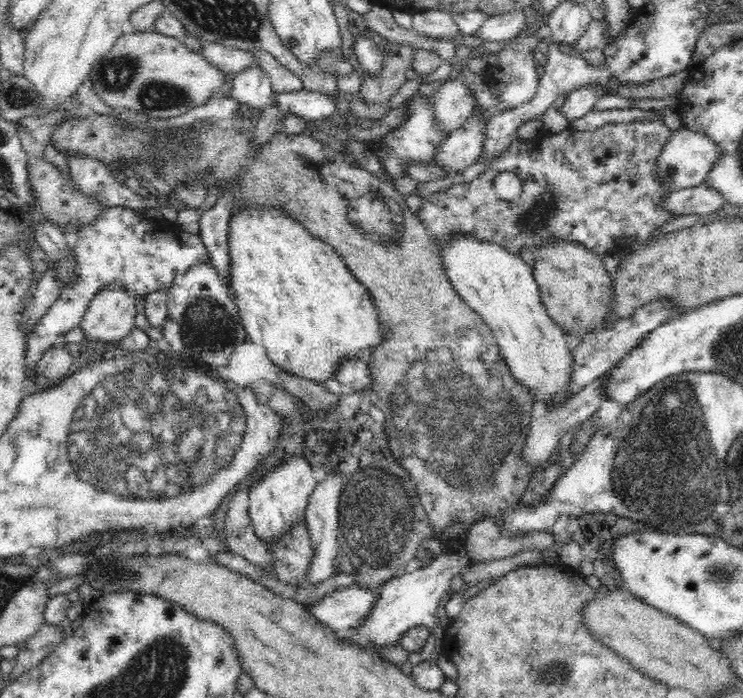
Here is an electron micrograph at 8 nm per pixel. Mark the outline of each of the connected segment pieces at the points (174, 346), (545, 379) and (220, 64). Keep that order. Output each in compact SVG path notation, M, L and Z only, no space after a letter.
M199 262L182 277L176 278L168 291L168 312L162 332L171 350L178 350L190 358L200 358L200 362L206 362L210 366L226 366L236 346L240 346L247 339L247 334L237 305L232 301L226 283L220 279L212 262Z
M456 234L448 243L440 243L438 246L441 248L443 268L447 271L450 283L468 306L492 328L499 346L499 355L506 361L512 380L518 381L530 391L533 402L543 402L547 412L560 408L574 395L568 393L572 385L573 345L563 328L551 319L541 302L540 289L534 279L532 268L520 256L508 253L498 245L478 241L471 234Z
M202 42L202 44L204 47L196 53L206 57L212 65L225 73L231 72L236 75L238 72L250 68L250 66L260 66L260 63L256 61L256 55L252 55L250 51L222 47L215 43Z

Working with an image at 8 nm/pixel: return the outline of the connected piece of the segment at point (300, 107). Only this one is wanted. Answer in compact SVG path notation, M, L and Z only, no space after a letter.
M306 88L296 92L275 93L275 105L281 115L293 114L309 120L324 120L332 113L336 113L338 97L325 92L314 92Z

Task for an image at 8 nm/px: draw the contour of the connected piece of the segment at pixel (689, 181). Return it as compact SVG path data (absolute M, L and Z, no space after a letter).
M682 126L670 135L669 141L662 147L657 160L658 180L672 191L701 185L718 157L718 147L711 138Z

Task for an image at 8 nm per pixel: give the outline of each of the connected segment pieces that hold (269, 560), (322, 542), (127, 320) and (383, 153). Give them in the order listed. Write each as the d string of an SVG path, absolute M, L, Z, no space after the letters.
M226 516L222 533L226 538L226 546L229 550L260 567L274 566L274 557L268 551L268 545L255 535L255 528L252 525L246 528L246 532L242 532L242 536L231 536L227 526L225 526L226 522L228 522L228 516Z
M330 473L326 474L326 479L321 483L317 483L314 492L308 498L308 506L306 506L305 522L309 528L312 541L312 560L307 570L305 582L314 584L316 587L321 582L328 580L334 574L334 570L338 565L336 558L340 555L340 546L338 542L338 524L339 524L339 496L340 496L340 480Z
M116 285L102 288L94 297L80 324L85 338L118 343L135 327L134 297Z
M418 93L404 102L404 106L407 107L408 114L404 123L386 134L386 136L384 136L384 130L382 130L382 136L370 141L370 149L376 153L378 162L382 162L383 168L391 176L392 180L399 176L404 176L407 173L405 172L407 164L412 161L420 163L433 162L437 148L442 146L443 142L448 138L448 132L442 132L437 126L437 120L433 113L433 96L425 97Z

